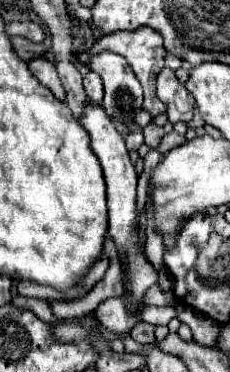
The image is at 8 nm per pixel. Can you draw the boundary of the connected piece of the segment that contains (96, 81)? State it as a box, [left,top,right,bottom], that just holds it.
[84,71,102,103]

